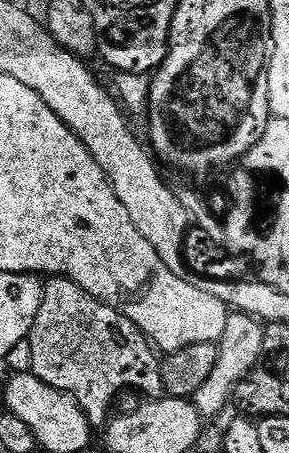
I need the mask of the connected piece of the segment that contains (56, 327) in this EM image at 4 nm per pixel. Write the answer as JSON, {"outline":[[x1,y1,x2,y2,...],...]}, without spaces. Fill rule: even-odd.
{"outline":[[68,278,46,279,30,346,30,373,50,387,72,394,96,423,106,423,112,417,111,405,114,407,124,392,138,392,151,400,164,397,160,359,155,358,152,343,123,313,89,296,85,288]]}

